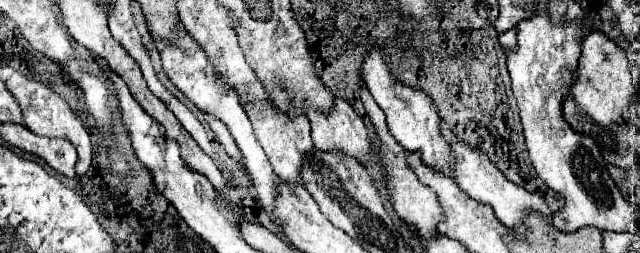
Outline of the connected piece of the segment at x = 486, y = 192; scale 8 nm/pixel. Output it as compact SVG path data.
M440 121L440 129L442 129L442 137L450 145L450 149L454 149L454 177L452 179L460 185L460 189L464 193L468 193L470 197L474 197L476 201L492 205L492 209L494 209L494 213L496 213L496 217L498 217L500 223L504 223L508 229L514 229L514 227L518 227L522 223L522 217L528 211L538 211L542 215L552 217L552 211L548 209L548 205L546 205L546 201L544 201L542 195L530 193L530 191L514 185L512 181L508 181L504 177L504 173L488 159L486 153L482 153L480 149L472 149L462 139L458 139L444 121Z

